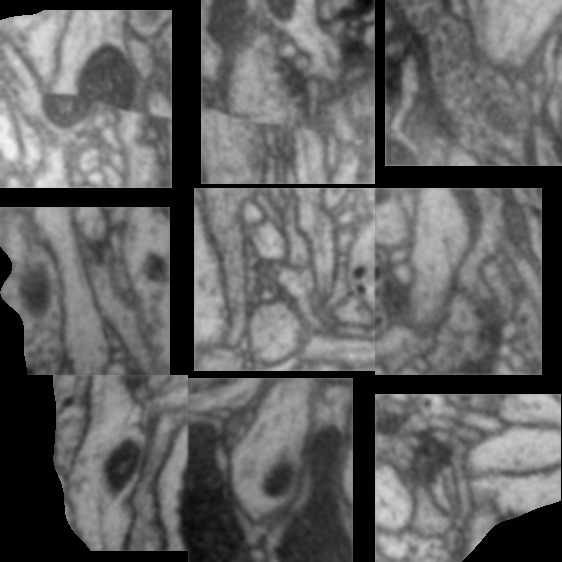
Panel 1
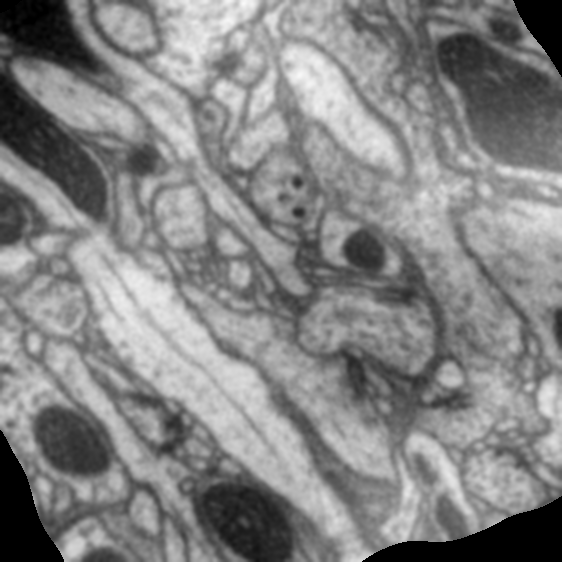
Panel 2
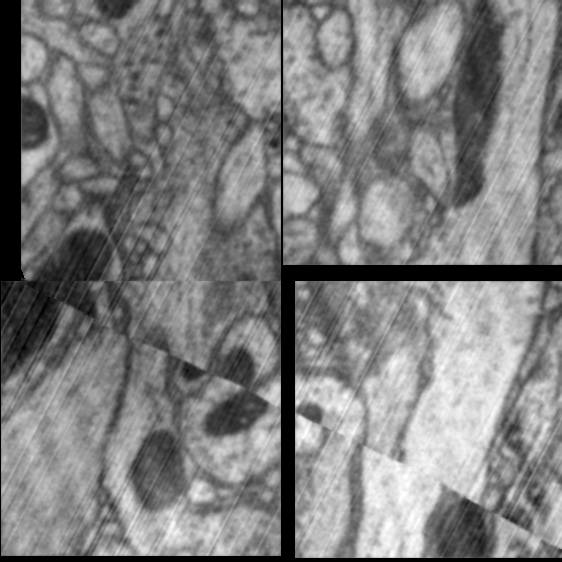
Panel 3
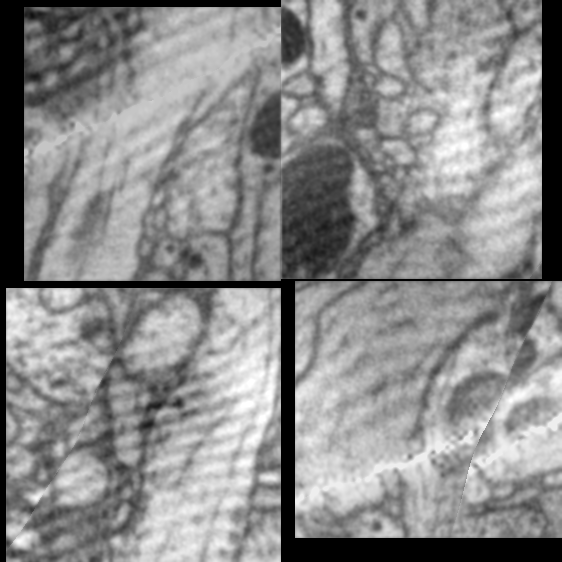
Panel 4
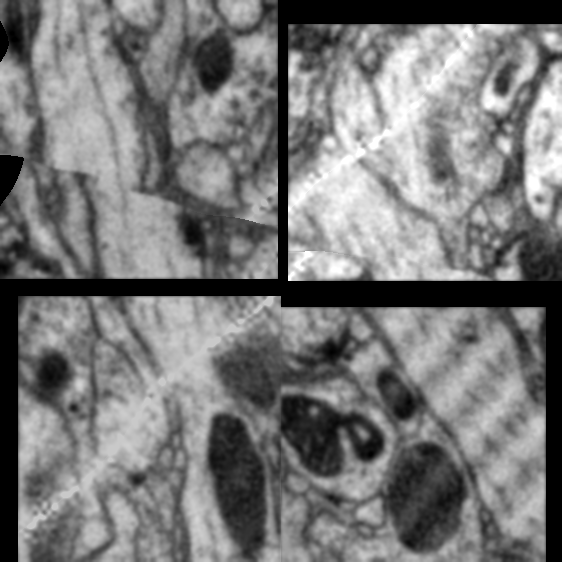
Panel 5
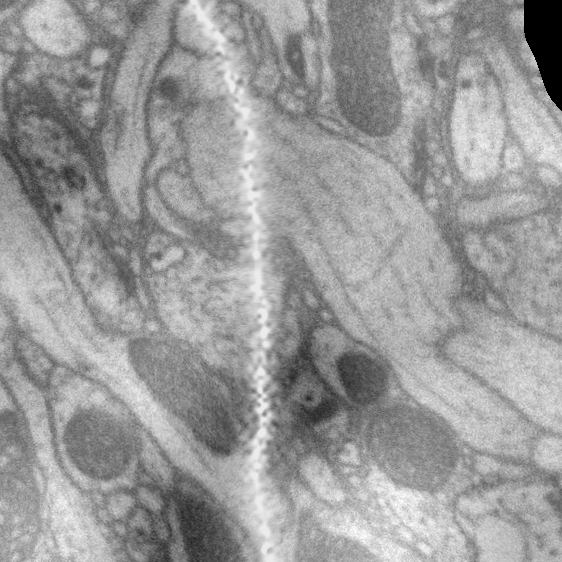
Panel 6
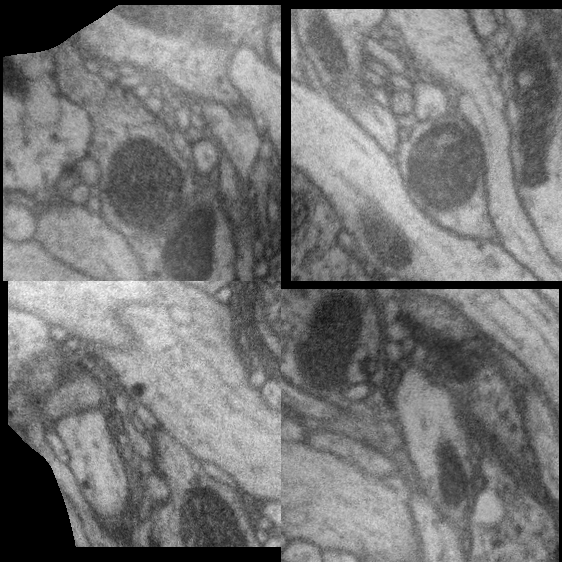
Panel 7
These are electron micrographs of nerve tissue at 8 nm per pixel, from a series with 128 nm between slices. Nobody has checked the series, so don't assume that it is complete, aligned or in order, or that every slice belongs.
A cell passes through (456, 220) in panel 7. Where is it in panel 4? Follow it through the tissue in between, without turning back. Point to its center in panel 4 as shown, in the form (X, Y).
(200, 193)

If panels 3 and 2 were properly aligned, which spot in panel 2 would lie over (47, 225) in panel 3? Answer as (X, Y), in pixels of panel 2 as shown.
(486, 23)

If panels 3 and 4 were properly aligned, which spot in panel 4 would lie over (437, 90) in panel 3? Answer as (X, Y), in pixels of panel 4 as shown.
(152, 392)

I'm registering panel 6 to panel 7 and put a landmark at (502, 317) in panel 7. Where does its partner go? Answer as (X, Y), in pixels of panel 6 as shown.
(52, 274)

